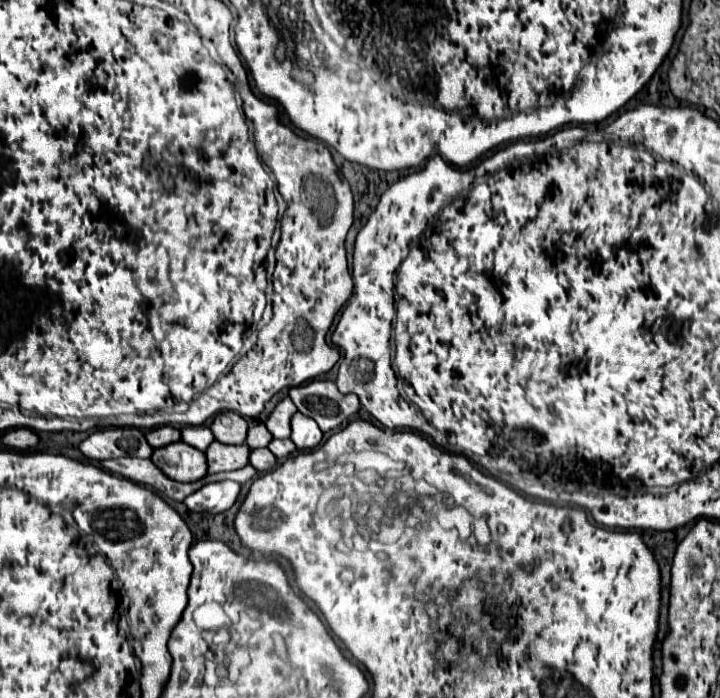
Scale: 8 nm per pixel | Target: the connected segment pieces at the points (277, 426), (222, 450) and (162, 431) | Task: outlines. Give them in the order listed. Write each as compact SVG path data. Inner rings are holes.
M290 397L282 399L276 409L270 413L266 419L266 429L276 437L276 439L288 439L290 437L290 417L296 413L296 407Z
M212 441L206 449L206 461L208 461L208 473L222 473L222 471L234 471L244 465L248 465L248 445L224 445L218 441Z
M156 427L156 429L150 429L146 433L148 437L148 443L156 449L156 447L164 447L164 445L170 445L170 443L176 443L180 441L180 431L176 427Z

